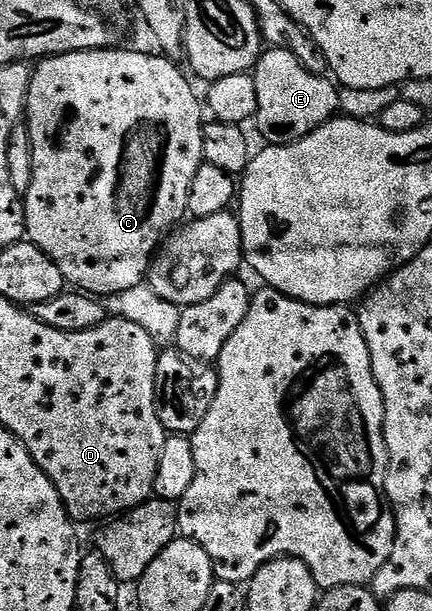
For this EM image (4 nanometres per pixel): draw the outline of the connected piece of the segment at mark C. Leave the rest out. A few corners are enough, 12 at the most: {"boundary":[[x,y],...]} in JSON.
{"boundary":[[158,53],[32,69],[25,234],[92,296],[184,221],[205,110]]}

